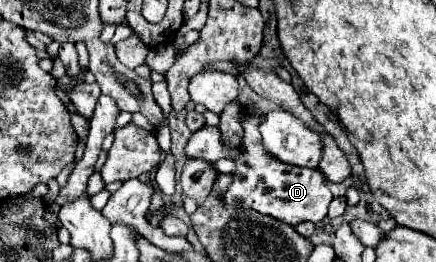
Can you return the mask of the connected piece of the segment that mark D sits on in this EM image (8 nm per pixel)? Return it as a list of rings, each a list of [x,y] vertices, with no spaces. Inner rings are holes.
[[[248,105],[248,117],[244,119],[244,139],[242,145],[246,147],[246,155],[236,159],[234,181],[224,193],[224,201],[228,207],[250,207],[260,213],[272,215],[288,225],[298,225],[302,221],[320,223],[328,215],[328,205],[332,201],[332,193],[326,187],[326,179],[320,169],[302,169],[294,165],[286,165],[270,155],[266,155],[262,147],[262,139],[258,133],[258,123],[262,121],[262,113],[258,113],[252,105]]]

